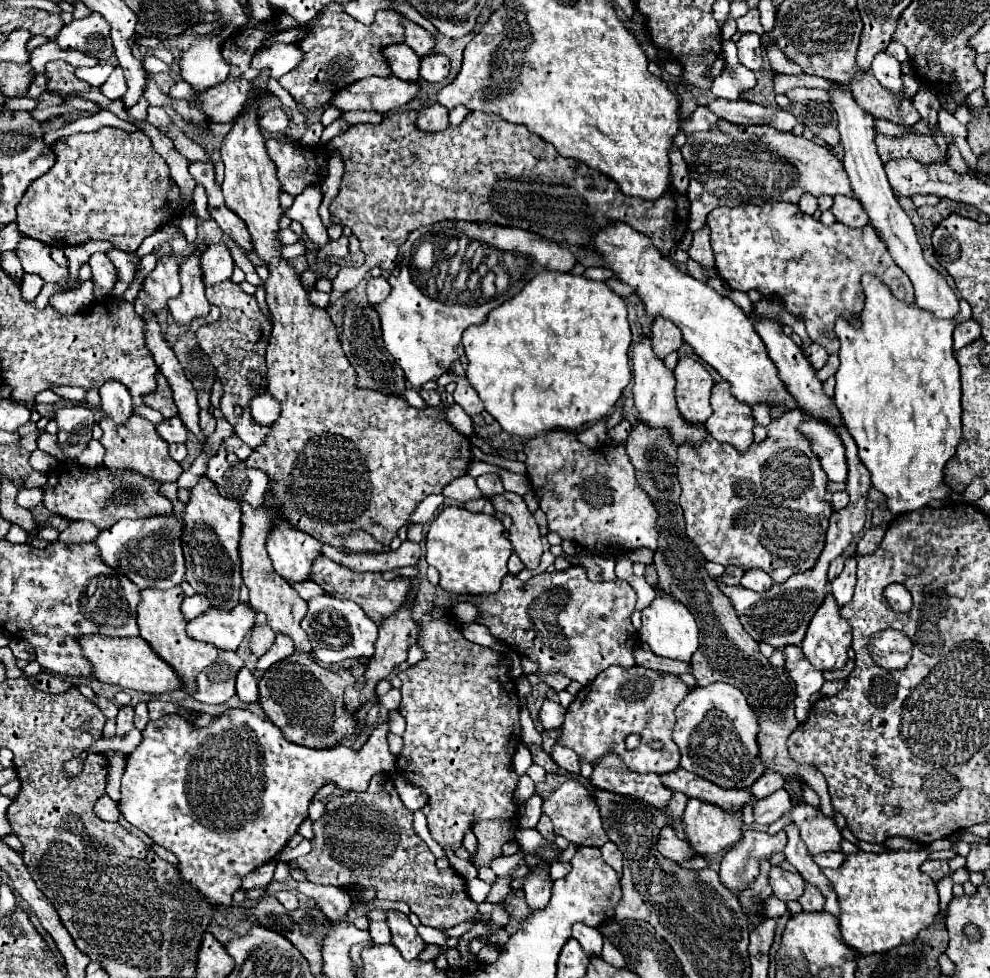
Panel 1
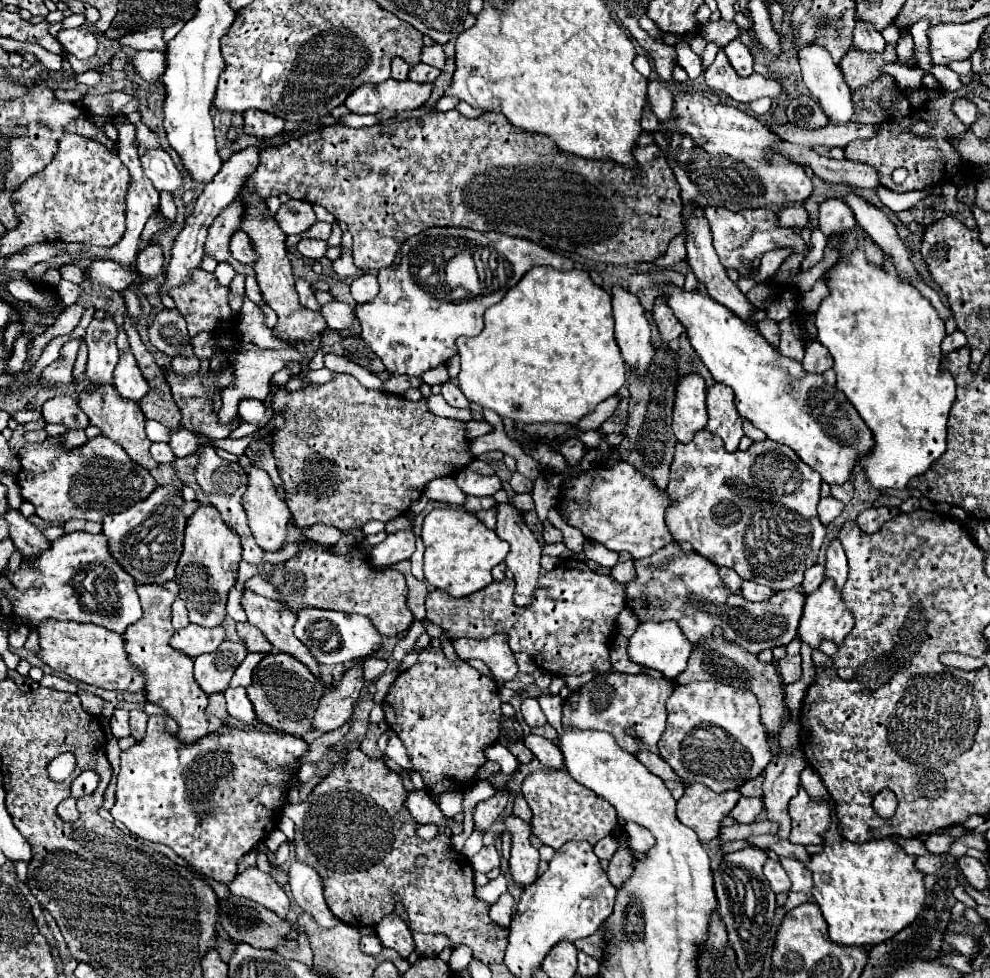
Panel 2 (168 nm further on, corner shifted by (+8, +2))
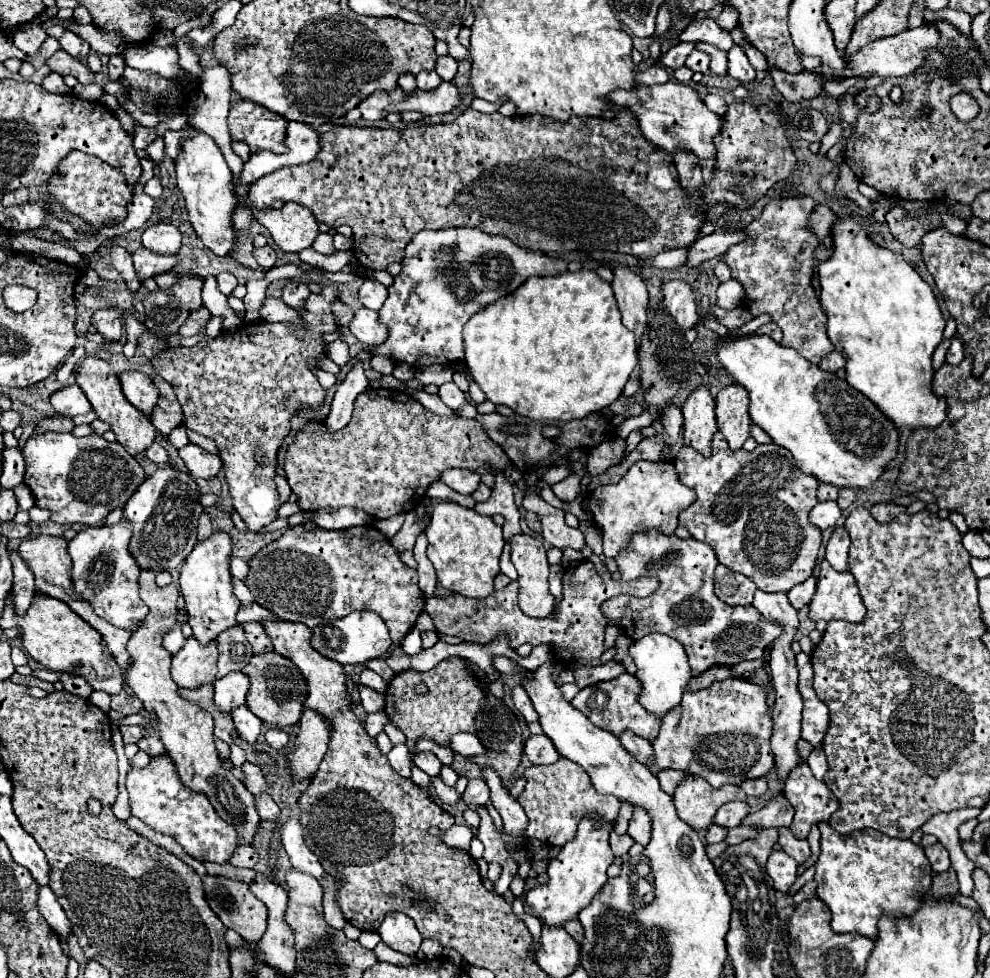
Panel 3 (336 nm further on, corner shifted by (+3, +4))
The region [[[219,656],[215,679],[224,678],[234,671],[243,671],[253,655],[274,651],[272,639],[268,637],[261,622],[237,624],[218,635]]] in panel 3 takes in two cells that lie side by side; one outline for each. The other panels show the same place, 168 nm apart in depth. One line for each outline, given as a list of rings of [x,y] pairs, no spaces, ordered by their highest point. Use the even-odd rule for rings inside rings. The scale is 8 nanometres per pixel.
[[[245,622],[241,624],[246,635],[246,639],[252,647],[253,655],[265,654],[274,651],[272,639],[268,637],[266,630],[262,627],[261,622]]]
[[[239,624],[220,633],[217,642],[219,656],[217,657],[215,679],[224,678],[234,671],[243,671],[253,658],[252,647]]]

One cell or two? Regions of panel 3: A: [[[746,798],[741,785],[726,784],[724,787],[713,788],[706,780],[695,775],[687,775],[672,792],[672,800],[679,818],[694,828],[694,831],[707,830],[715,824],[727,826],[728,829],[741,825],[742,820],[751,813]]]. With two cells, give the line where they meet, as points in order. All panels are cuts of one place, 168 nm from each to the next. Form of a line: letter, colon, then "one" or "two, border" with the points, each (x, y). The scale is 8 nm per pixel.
A: two, border (746, 801), (727, 801), (715, 813), (715, 823)

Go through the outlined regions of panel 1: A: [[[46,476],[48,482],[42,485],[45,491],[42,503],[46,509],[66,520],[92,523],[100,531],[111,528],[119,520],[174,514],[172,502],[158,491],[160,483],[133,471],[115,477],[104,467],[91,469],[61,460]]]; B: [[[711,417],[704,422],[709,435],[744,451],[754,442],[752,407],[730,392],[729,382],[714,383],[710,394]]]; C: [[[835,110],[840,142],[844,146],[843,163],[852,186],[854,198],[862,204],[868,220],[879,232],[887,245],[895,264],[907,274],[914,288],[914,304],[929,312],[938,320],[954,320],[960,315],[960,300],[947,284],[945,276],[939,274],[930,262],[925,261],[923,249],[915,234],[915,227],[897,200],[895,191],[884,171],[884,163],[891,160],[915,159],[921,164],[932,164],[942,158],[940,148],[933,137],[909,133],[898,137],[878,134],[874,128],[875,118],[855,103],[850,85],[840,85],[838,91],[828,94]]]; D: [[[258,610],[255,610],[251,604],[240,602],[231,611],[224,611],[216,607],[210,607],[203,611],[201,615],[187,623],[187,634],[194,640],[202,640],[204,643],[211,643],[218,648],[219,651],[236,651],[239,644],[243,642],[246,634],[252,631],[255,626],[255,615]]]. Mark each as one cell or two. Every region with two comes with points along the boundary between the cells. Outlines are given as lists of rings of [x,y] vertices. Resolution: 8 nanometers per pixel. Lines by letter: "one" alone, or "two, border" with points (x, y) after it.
A: one
B: one
C: two, border (876, 133), (873, 139), (876, 151), (883, 163)
D: one

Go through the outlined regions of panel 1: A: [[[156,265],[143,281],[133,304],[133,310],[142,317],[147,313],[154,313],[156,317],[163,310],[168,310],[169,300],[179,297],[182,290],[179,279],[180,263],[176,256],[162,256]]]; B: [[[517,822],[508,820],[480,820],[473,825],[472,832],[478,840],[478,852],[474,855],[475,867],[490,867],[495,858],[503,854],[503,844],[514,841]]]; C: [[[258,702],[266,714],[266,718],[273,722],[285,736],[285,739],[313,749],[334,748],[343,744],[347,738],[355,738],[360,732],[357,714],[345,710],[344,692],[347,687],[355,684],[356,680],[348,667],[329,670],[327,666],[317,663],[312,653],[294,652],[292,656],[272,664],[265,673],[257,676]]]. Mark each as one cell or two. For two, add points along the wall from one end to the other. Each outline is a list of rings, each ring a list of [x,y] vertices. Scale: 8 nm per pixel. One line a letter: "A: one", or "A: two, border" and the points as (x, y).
A: one
B: one
C: one

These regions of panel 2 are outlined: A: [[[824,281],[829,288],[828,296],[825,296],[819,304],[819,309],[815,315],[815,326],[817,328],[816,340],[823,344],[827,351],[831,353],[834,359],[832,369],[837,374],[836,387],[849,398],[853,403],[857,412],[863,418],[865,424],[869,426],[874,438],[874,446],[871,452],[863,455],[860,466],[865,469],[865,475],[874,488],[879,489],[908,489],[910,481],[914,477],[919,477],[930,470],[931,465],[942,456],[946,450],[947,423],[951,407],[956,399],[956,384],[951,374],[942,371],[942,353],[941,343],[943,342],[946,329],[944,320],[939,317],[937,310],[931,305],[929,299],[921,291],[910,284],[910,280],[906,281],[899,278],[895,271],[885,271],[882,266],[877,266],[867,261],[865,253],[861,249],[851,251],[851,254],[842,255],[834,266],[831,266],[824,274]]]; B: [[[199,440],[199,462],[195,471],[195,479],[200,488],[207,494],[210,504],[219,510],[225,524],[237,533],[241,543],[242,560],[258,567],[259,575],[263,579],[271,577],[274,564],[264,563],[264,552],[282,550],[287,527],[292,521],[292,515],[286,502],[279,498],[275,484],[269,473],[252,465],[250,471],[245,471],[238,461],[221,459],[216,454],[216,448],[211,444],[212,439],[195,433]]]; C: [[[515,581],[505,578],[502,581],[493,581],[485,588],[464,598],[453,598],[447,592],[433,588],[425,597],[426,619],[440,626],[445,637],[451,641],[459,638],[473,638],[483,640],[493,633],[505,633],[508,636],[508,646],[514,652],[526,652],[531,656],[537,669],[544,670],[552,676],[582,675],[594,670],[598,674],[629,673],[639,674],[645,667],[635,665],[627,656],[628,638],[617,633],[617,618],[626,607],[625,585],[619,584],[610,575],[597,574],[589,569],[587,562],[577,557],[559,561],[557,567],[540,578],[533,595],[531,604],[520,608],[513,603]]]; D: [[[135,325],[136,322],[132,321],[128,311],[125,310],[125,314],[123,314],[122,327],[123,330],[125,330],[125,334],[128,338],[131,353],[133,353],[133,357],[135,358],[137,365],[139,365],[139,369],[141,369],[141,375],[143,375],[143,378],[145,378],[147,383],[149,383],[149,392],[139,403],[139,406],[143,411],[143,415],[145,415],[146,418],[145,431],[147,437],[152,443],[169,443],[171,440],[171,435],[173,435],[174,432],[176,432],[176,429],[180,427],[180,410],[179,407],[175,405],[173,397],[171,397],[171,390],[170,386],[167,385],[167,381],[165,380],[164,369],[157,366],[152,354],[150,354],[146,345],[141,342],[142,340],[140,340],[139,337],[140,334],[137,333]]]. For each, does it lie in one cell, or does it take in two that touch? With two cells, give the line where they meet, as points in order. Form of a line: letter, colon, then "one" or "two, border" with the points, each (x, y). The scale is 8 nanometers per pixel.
A: one
B: two, border (248, 471), (241, 505), (252, 538), (264, 551)
C: two, border (616, 634), (611, 639), (609, 645), (609, 671)
D: two, border (146, 420), (155, 419), (167, 427), (175, 429)

